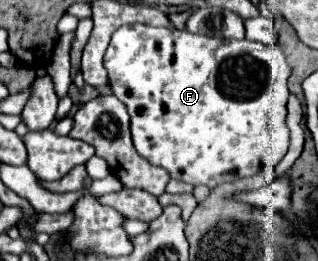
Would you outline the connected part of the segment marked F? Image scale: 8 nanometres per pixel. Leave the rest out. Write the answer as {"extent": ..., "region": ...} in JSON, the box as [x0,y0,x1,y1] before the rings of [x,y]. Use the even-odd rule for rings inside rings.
{"extent":[104,26,290,188],"region":[[[124,26],[114,32],[104,56],[110,86],[126,104],[132,120],[134,148],[154,166],[166,168],[176,180],[216,188],[224,182],[252,176],[264,166],[276,168],[288,150],[286,102],[290,66],[278,46],[270,48],[252,40],[224,40],[198,36],[186,30],[154,26]]]}

